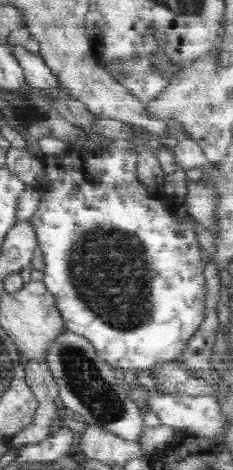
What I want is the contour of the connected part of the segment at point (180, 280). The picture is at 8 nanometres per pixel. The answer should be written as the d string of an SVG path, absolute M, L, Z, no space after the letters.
M88 136L84 140L69 140L65 149L63 159L59 155L46 155L41 158L45 164L45 179L47 185L41 190L40 202L31 217L31 226L35 226L35 237L37 238L38 251L44 263L44 284L51 294L58 299L58 309L61 310L62 320L66 329L83 336L89 340L100 358L103 358L113 368L122 370L133 370L143 373L151 367L163 365L163 363L177 363L183 355L183 349L191 335L197 333L205 319L205 295L207 285L205 284L205 259L203 258L203 246L197 240L197 227L192 219L181 219L175 213L175 206L165 205L163 197L148 192L142 187L138 179L137 163L139 153L133 142L112 138L112 143L101 143L91 141Z

